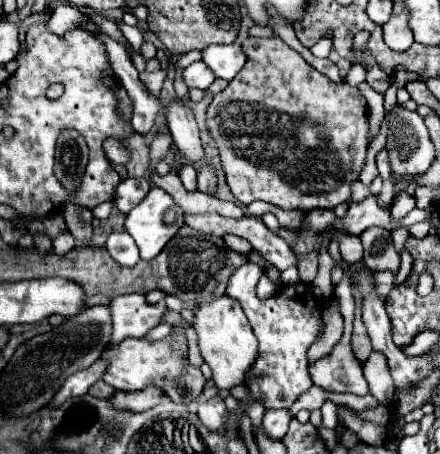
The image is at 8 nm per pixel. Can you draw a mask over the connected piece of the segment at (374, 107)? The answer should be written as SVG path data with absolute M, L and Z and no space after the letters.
M363 82L359 86L361 94L365 96L367 100L367 106L369 106L369 116L371 116L371 138L379 132L379 126L383 122L383 94L375 92L367 82Z

